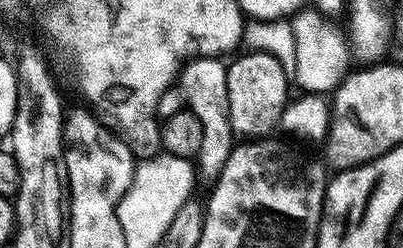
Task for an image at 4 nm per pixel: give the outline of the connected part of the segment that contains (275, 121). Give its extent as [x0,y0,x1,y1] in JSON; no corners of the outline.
[227,51,290,139]

